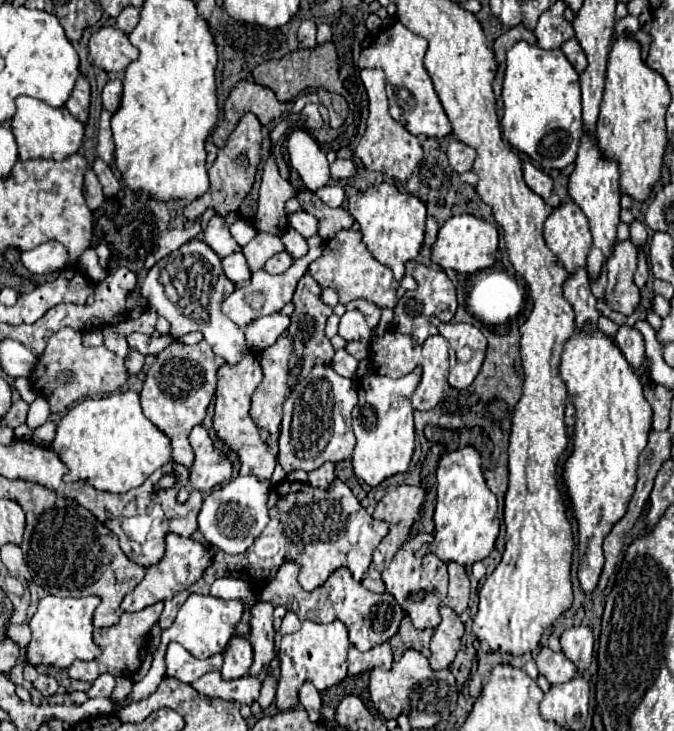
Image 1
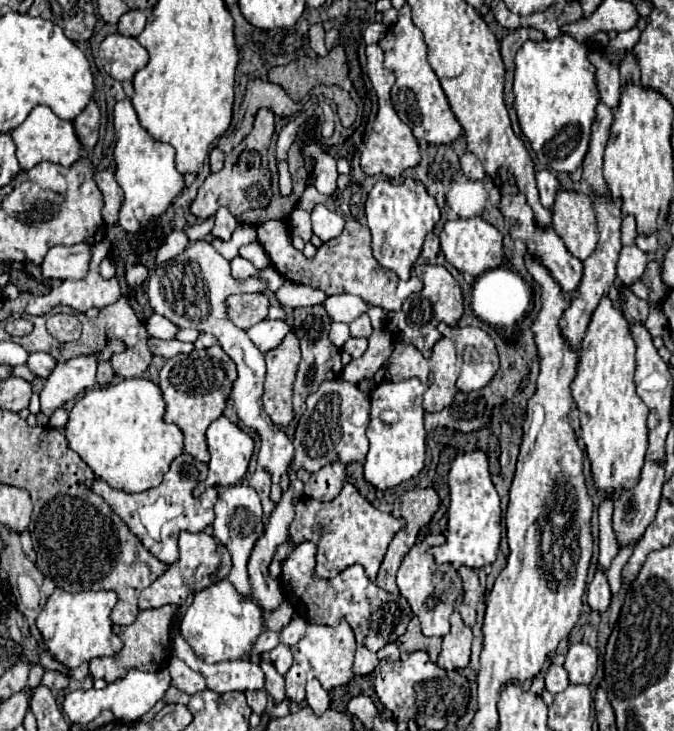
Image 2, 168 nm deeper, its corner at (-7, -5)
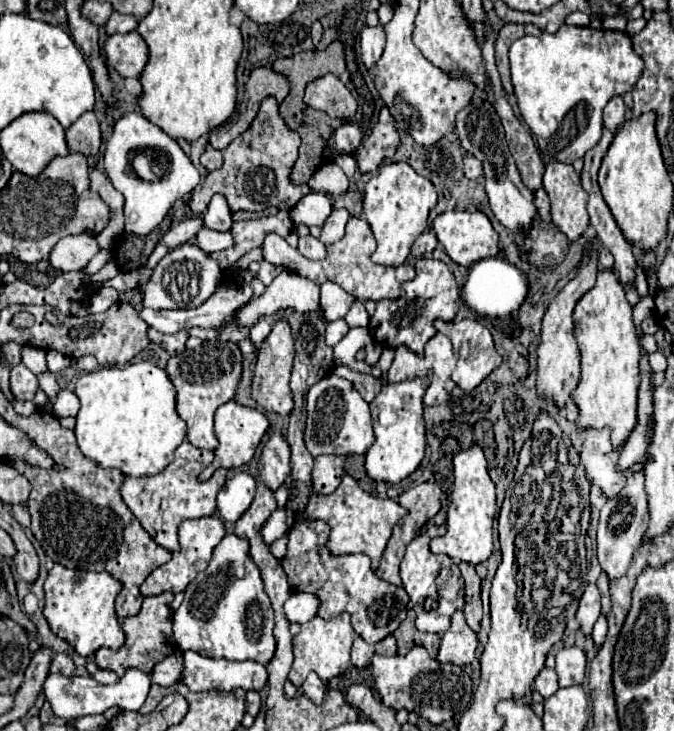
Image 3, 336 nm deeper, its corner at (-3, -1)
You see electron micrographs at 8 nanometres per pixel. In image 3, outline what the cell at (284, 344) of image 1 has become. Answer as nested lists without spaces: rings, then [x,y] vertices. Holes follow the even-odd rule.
[[[277,321],[271,333],[265,337],[257,351],[257,363],[253,369],[253,399],[267,411],[289,415],[293,409],[293,393],[289,389],[289,375],[295,357],[294,337],[287,321]]]

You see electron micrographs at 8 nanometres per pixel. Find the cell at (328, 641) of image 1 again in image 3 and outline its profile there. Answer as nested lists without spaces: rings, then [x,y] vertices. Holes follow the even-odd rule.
[[[341,613],[329,621],[321,617],[313,617],[311,621],[301,625],[301,631],[293,637],[293,651],[295,661],[289,671],[289,679],[301,687],[301,683],[307,679],[309,671],[315,671],[323,681],[329,681],[331,677],[337,677],[347,671],[349,667],[349,651],[353,643],[353,627],[347,613]]]

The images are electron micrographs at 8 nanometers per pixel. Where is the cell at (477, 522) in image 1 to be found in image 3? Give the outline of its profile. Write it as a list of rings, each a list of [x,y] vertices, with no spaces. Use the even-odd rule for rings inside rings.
[[[471,445],[465,451],[459,451],[453,457],[453,493],[451,493],[451,505],[447,509],[447,533],[445,537],[435,537],[431,541],[433,553],[449,555],[455,563],[483,563],[493,553],[493,537],[491,527],[493,519],[497,515],[495,505],[495,485],[487,473],[487,461],[479,445]]]

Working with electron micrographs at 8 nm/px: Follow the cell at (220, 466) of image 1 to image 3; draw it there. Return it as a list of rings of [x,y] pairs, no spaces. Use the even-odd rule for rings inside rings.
[[[229,401],[229,403],[221,405],[215,413],[215,433],[219,439],[219,447],[215,449],[215,461],[201,473],[201,479],[209,479],[219,467],[239,469],[239,467],[247,465],[253,459],[255,449],[259,447],[267,429],[269,429],[269,419],[261,411],[245,407],[237,401]]]

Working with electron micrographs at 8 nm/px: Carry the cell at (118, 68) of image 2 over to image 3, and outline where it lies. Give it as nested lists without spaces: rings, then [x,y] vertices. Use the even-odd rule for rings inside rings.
[[[137,31],[125,35],[111,35],[105,41],[107,65],[111,65],[123,77],[139,77],[147,65],[149,49]]]

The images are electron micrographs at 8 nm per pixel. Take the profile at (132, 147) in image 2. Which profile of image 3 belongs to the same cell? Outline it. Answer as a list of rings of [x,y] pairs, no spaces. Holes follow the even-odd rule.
[[[137,111],[123,115],[115,123],[113,135],[107,141],[103,157],[105,157],[105,173],[109,175],[113,187],[119,189],[125,197],[125,231],[131,231],[137,235],[147,235],[151,229],[155,229],[163,221],[167,211],[173,207],[173,203],[177,199],[181,199],[183,195],[191,193],[199,183],[199,171],[191,163],[189,155],[179,147],[179,143],[175,139],[171,139],[161,127],[157,127],[155,123],[151,123]],[[143,149],[157,149],[169,157],[167,165],[163,167],[163,175],[155,183],[139,179],[129,169],[133,155]]]

